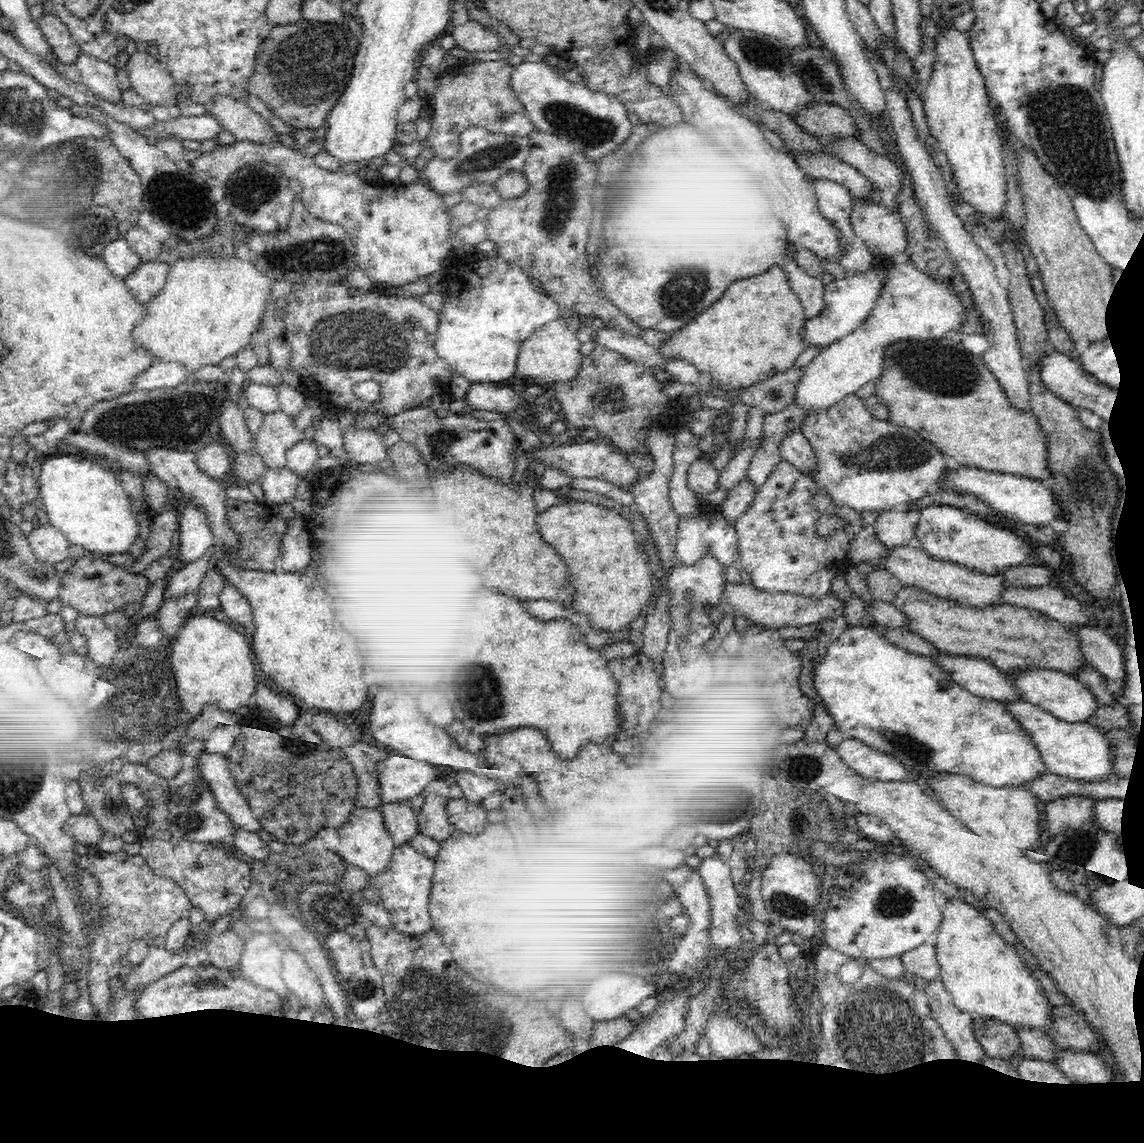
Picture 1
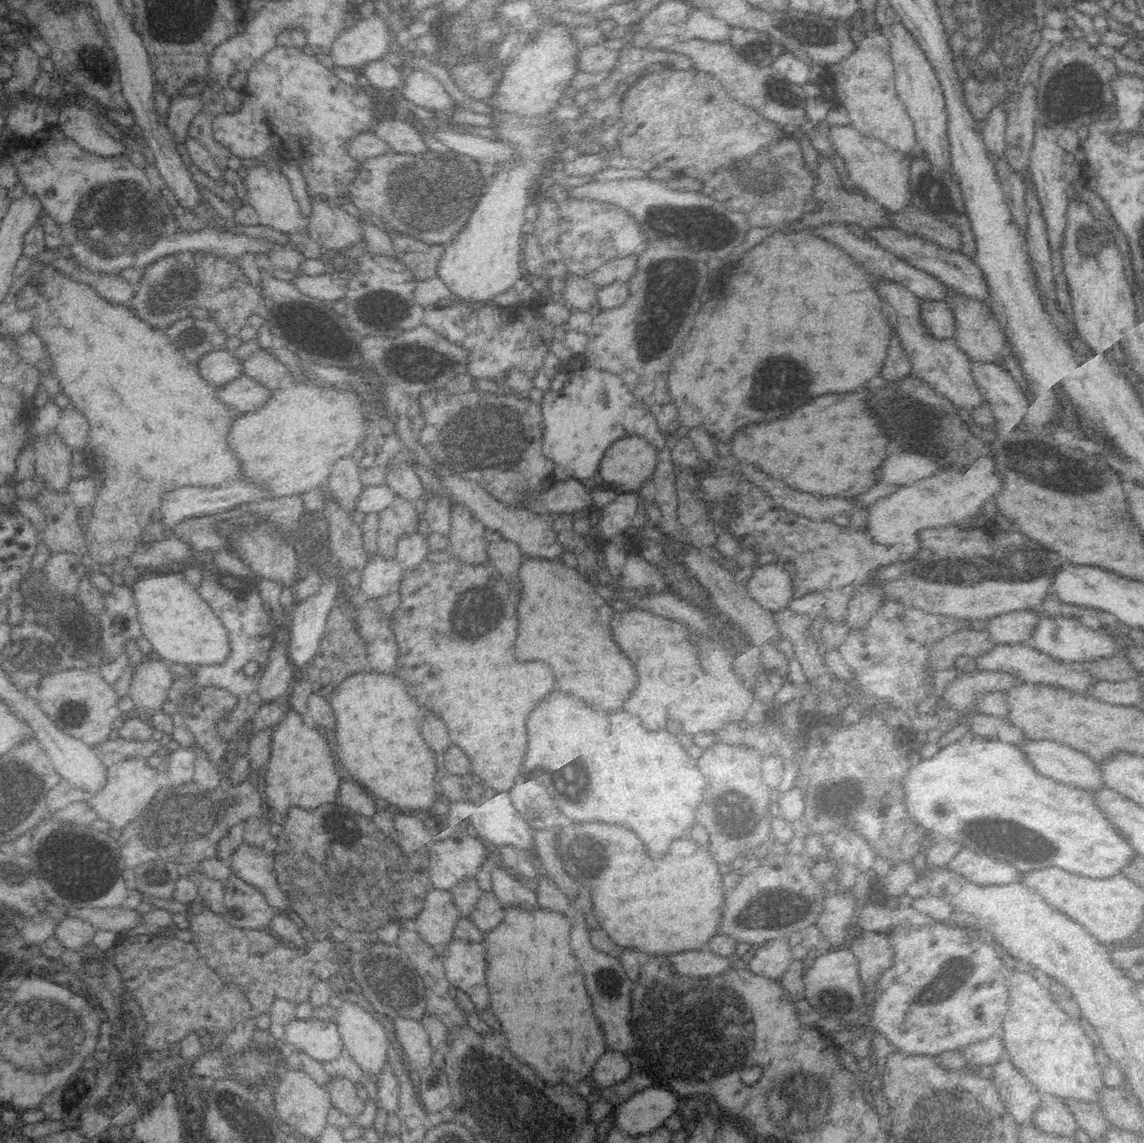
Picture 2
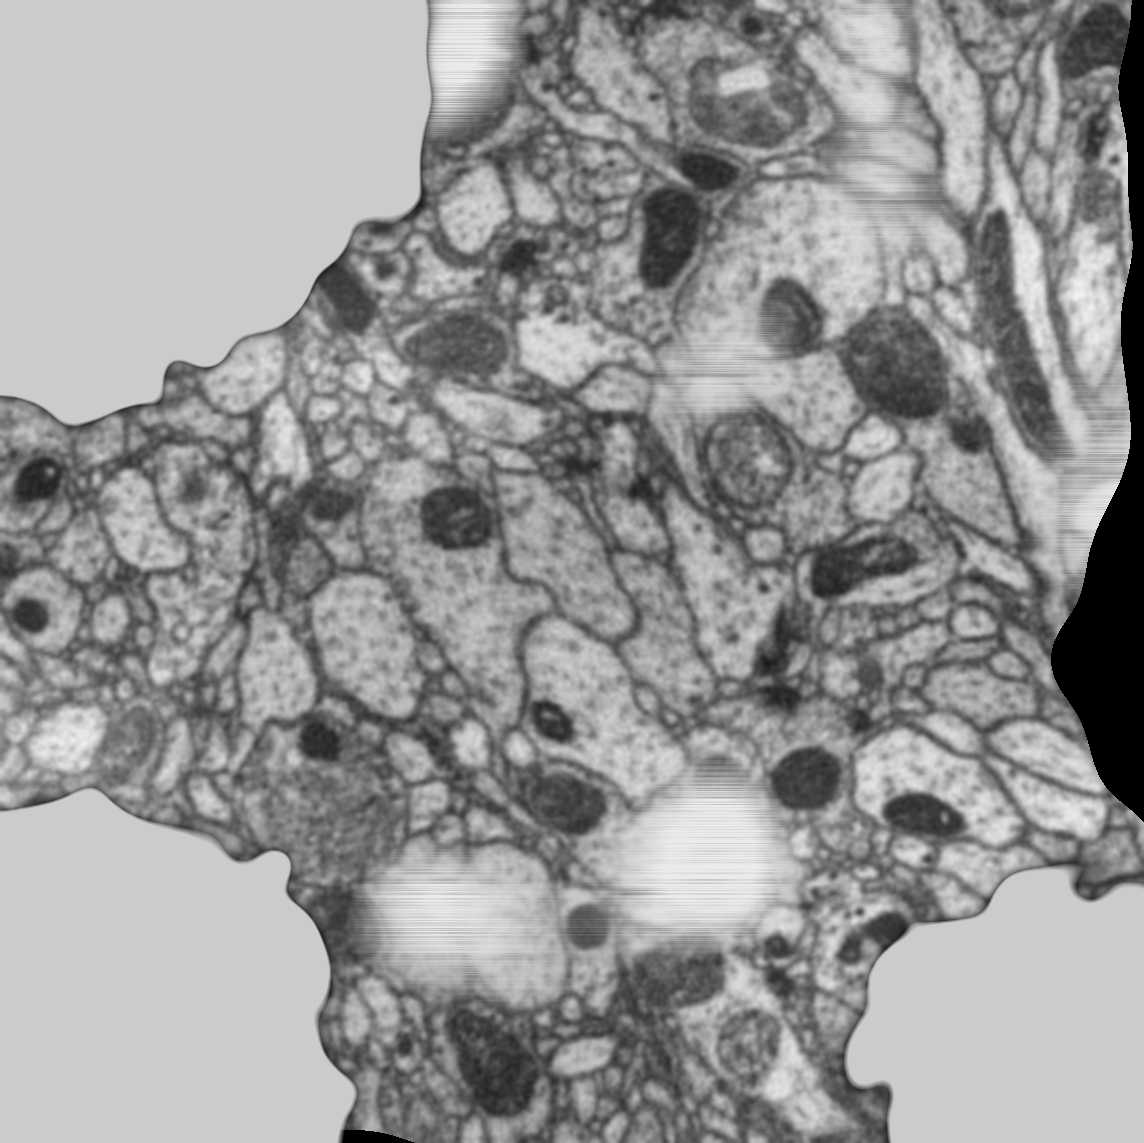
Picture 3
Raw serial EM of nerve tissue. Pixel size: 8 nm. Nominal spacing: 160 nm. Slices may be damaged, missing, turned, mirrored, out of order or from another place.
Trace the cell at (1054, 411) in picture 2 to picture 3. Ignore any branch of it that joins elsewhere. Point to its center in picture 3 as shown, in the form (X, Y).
(949, 304)

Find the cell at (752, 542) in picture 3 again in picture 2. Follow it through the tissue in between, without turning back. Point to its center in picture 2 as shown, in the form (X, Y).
(771, 586)

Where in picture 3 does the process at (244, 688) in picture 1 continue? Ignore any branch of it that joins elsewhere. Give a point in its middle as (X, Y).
(277, 680)

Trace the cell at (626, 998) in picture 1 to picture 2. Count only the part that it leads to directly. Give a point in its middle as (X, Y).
(646, 1111)

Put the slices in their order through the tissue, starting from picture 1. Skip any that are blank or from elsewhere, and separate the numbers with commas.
1, 2, 3

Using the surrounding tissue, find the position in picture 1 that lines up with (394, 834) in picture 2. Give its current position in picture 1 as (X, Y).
(309, 724)

